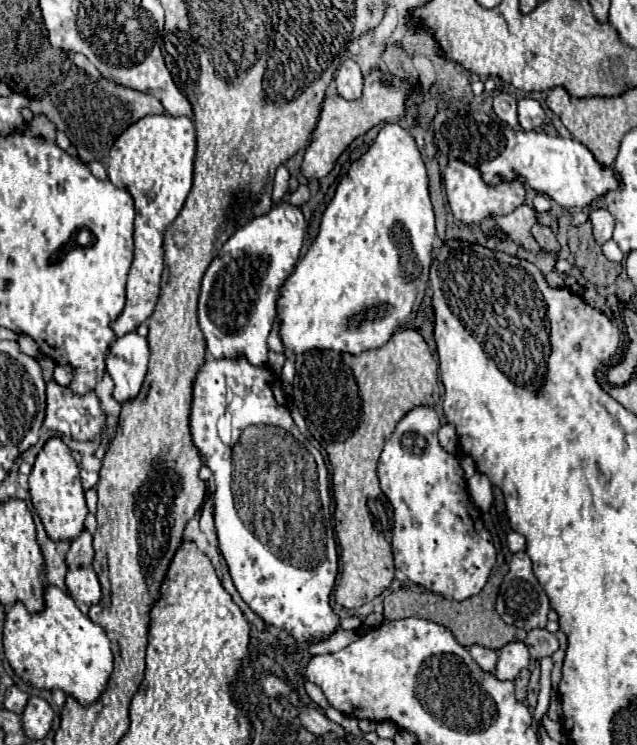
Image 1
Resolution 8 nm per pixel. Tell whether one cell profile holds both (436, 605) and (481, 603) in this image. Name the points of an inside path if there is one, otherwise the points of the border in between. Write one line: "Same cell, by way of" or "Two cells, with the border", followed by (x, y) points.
Same cell, by way of (460, 608)

